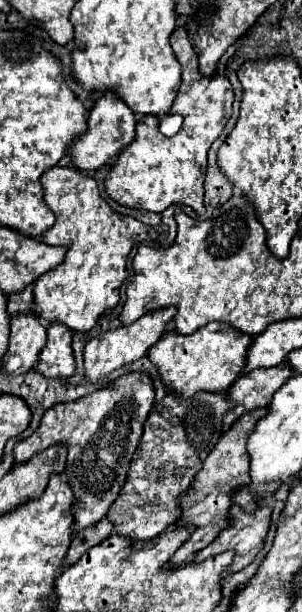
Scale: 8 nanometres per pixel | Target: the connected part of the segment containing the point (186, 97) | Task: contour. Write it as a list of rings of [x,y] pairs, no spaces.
[[[184,26],[176,28],[170,40],[172,50],[178,62],[182,64],[182,86],[170,112],[182,114],[184,124],[176,136],[166,138],[158,130],[156,116],[142,116],[138,120],[134,142],[126,146],[122,154],[118,154],[112,172],[106,178],[108,196],[122,206],[164,212],[172,204],[186,204],[198,216],[206,212],[202,188],[206,172],[206,154],[232,114],[234,90],[224,72],[216,72],[212,76],[200,74],[196,52],[188,40],[190,38]]]

